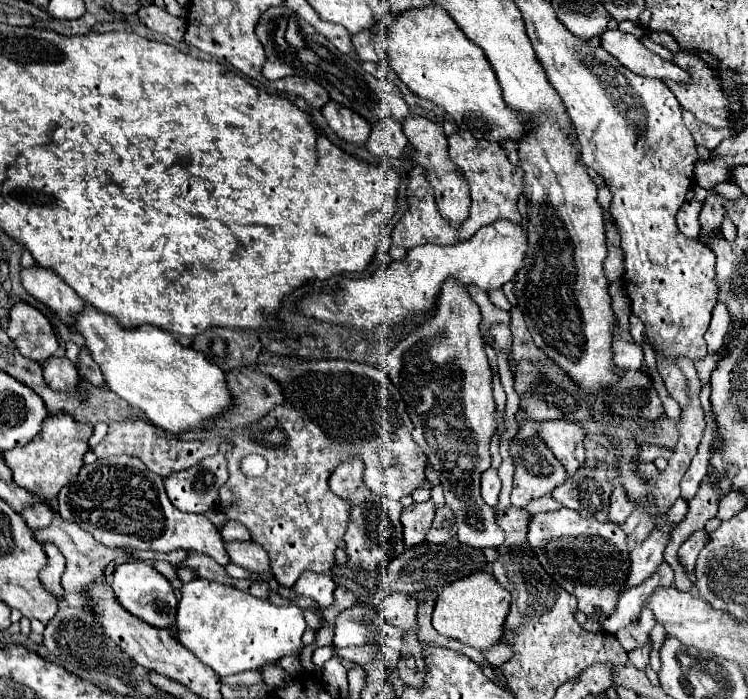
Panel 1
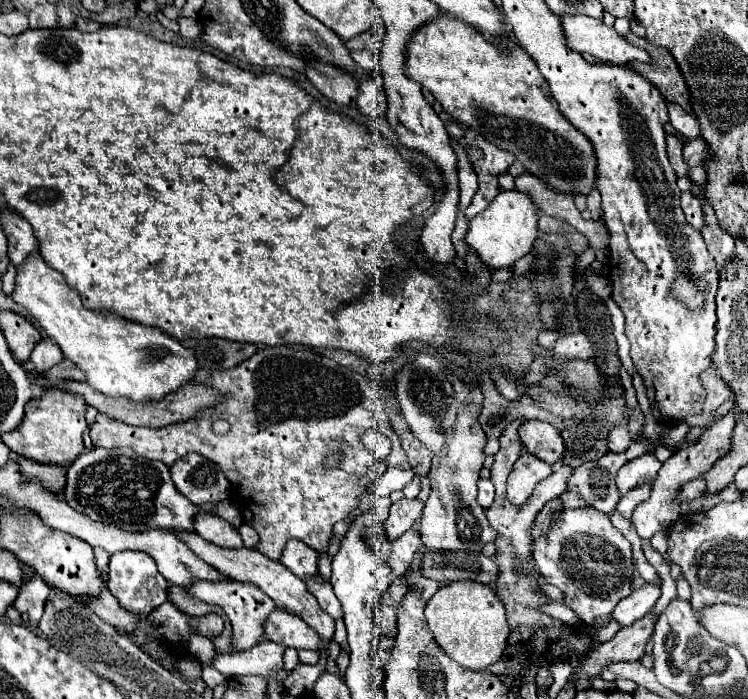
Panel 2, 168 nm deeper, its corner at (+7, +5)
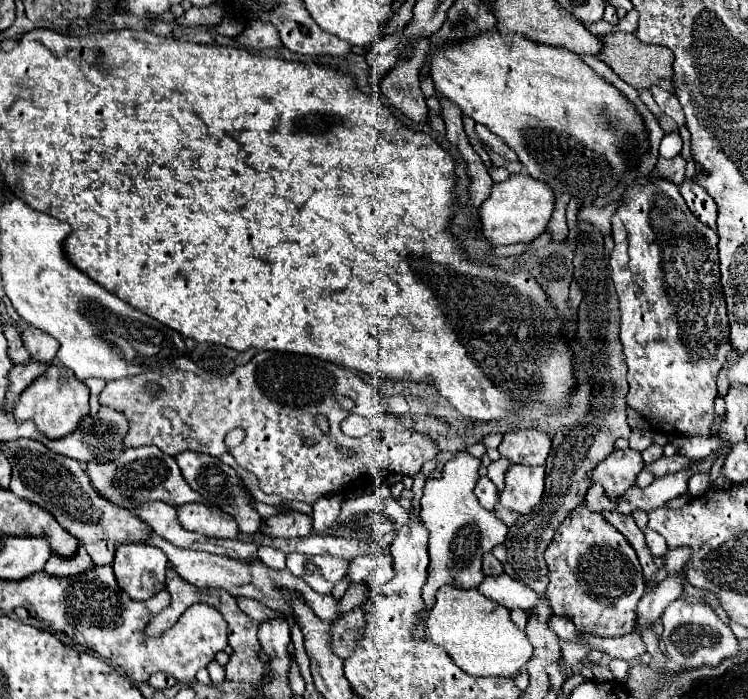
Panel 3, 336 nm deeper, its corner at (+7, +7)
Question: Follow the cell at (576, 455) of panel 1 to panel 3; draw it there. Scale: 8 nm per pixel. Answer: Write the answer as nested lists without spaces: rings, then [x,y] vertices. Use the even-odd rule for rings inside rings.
[[[512,430],[498,446],[500,454],[512,464],[526,466],[542,466],[550,454],[550,448],[550,436],[540,430]]]

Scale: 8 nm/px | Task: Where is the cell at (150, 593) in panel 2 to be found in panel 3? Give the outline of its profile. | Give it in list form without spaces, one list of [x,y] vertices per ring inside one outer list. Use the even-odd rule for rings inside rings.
[[[122,544],[116,548],[112,568],[120,590],[142,602],[164,588],[168,558],[154,546]]]

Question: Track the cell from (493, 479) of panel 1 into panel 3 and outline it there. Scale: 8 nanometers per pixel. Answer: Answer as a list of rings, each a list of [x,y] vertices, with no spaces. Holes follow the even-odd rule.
[[[480,478],[478,484],[476,484],[474,494],[476,494],[476,498],[480,500],[480,504],[482,504],[486,510],[494,510],[494,506],[498,504],[498,490],[496,490],[496,486],[490,482],[490,478]]]

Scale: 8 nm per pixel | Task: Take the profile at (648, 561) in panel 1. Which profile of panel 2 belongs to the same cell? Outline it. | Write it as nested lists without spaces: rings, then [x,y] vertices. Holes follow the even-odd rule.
[[[696,478],[696,480],[688,482],[688,484],[684,484],[684,488],[680,488],[678,502],[684,502],[684,500],[694,500],[694,498],[702,496],[702,492],[706,492],[706,480]]]

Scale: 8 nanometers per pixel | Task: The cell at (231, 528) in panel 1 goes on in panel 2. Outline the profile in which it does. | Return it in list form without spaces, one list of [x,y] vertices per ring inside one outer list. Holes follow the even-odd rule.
[[[242,524],[240,526],[240,534],[242,534],[242,540],[244,540],[244,546],[250,546],[250,548],[256,548],[258,546],[260,536],[258,536],[258,532],[252,526]]]

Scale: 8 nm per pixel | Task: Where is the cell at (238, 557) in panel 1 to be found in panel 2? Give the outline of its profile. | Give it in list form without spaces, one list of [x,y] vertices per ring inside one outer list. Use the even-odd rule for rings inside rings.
[[[198,512],[198,516],[194,516],[194,528],[196,534],[202,536],[204,540],[224,546],[224,548],[242,548],[242,538],[238,536],[238,530],[228,524],[226,520],[222,520],[220,516],[214,516],[210,512]]]

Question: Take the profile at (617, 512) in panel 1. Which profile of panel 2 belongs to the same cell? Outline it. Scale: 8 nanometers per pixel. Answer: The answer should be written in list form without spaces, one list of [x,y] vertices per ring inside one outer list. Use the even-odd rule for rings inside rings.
[[[644,454],[644,456],[632,460],[630,464],[624,464],[622,470],[618,472],[618,478],[616,478],[618,490],[622,494],[626,494],[628,490],[636,488],[638,484],[650,482],[650,478],[656,480],[656,474],[658,474],[660,466],[662,466],[662,462],[658,462],[654,454]]]

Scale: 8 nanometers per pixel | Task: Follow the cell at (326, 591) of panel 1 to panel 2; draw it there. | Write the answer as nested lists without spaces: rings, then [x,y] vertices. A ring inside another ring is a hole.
[[[288,540],[280,562],[300,578],[318,572],[318,564],[316,564],[318,554],[314,552],[314,548],[310,548],[308,544],[302,544],[300,540]]]

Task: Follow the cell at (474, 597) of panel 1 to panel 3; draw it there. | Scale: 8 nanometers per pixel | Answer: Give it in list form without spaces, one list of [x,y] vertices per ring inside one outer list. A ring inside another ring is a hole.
[[[442,586],[426,620],[428,636],[442,646],[448,656],[464,672],[472,676],[514,676],[532,656],[532,644],[516,628],[510,610],[484,598],[476,588],[460,590],[456,586]]]

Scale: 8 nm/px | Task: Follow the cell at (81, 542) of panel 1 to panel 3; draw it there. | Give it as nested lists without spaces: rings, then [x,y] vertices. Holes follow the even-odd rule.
[[[150,532],[146,536],[146,540],[140,540],[140,544],[148,544],[148,546],[156,546],[160,548],[166,556],[168,562],[172,564],[172,568],[178,572],[180,578],[184,578],[186,582],[198,586],[198,588],[222,588],[228,590],[232,596],[244,596],[244,598],[252,598],[262,602],[268,608],[280,610],[290,614],[290,606],[286,606],[286,602],[282,602],[282,594],[278,594],[278,590],[274,590],[274,586],[290,586],[290,590],[298,590],[298,594],[302,594],[306,598],[306,602],[310,602],[312,610],[322,618],[322,620],[334,620],[338,616],[338,602],[334,600],[334,596],[320,596],[314,594],[314,590],[310,590],[306,586],[306,582],[300,582],[300,578],[294,578],[288,570],[276,572],[270,570],[268,566],[258,566],[258,570],[250,570],[250,566],[246,566],[244,562],[234,562],[232,558],[222,558],[218,554],[202,554],[202,552],[194,552],[194,550],[182,550],[172,546],[170,542],[166,542],[164,538],[160,538],[158,534]]]

